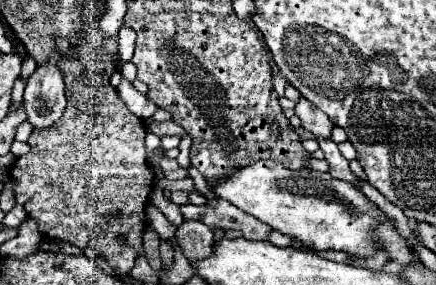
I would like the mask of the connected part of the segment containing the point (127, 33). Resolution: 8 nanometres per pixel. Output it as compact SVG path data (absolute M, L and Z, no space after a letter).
M121 25L119 29L119 51L121 51L121 63L129 61L133 57L135 49L135 31L129 25Z

